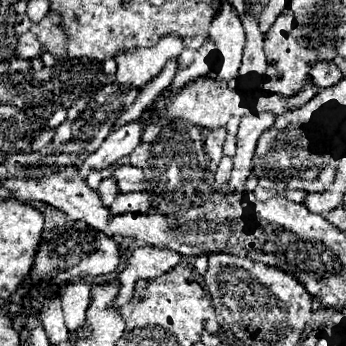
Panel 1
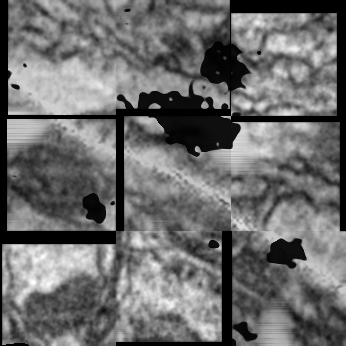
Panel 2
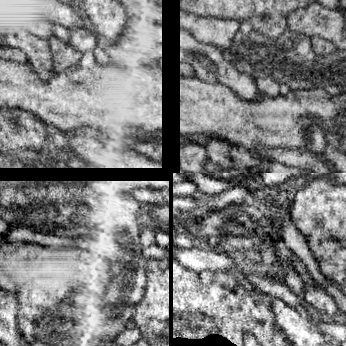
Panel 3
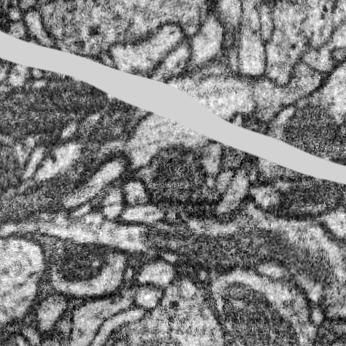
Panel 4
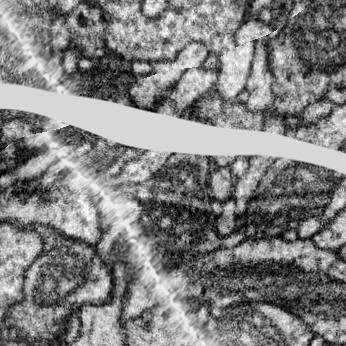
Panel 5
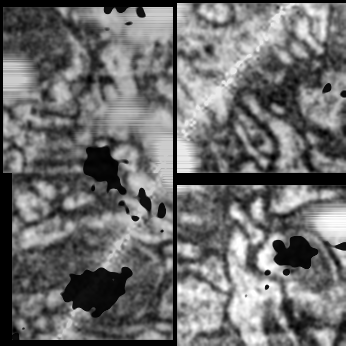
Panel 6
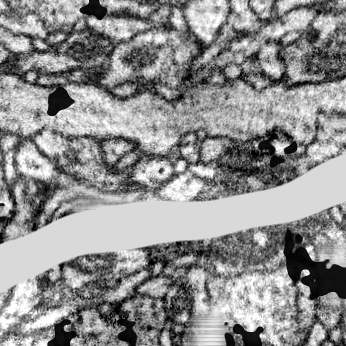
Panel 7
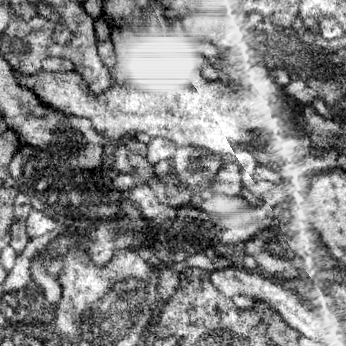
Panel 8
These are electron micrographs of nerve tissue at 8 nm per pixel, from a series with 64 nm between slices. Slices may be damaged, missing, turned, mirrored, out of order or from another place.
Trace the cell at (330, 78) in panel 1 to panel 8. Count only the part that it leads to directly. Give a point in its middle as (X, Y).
(51, 65)

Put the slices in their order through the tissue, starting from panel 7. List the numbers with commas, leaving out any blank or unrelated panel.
7, 2, 3, 8, 4, 1, 5, 6

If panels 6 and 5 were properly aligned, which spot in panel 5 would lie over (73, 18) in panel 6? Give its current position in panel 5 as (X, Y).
(297, 4)

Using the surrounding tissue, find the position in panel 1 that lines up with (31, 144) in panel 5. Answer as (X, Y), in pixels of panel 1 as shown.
(32, 124)

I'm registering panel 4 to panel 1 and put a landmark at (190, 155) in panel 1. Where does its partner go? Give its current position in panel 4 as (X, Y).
(187, 170)

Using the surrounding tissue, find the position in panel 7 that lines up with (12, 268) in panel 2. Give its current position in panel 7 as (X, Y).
(290, 319)

